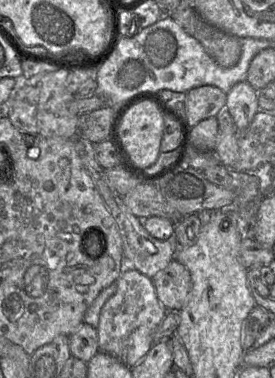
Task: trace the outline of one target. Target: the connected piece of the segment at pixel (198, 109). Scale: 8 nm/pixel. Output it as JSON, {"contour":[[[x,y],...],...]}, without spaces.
{"contour":[[[204,85],[186,93],[184,116],[189,129],[200,121],[216,117],[226,107],[227,93],[216,86]]]}

